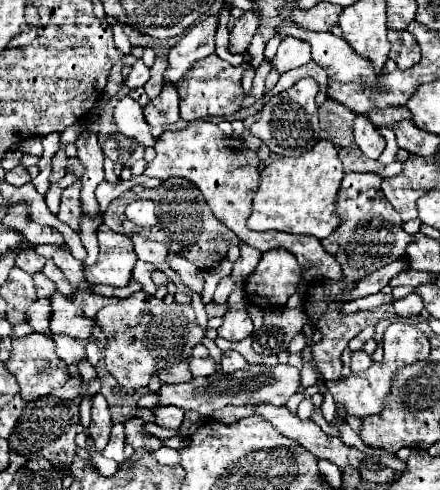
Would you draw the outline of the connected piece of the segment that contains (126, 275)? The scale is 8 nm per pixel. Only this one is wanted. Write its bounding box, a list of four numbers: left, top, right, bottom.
[85,224,137,286]

